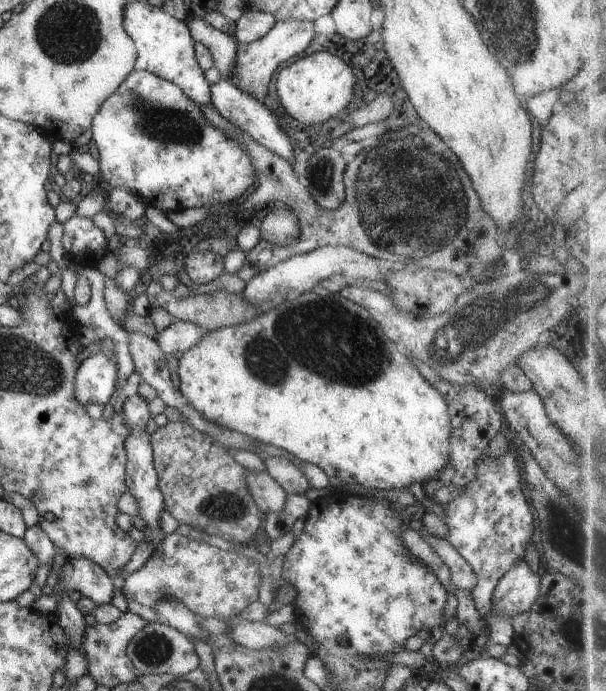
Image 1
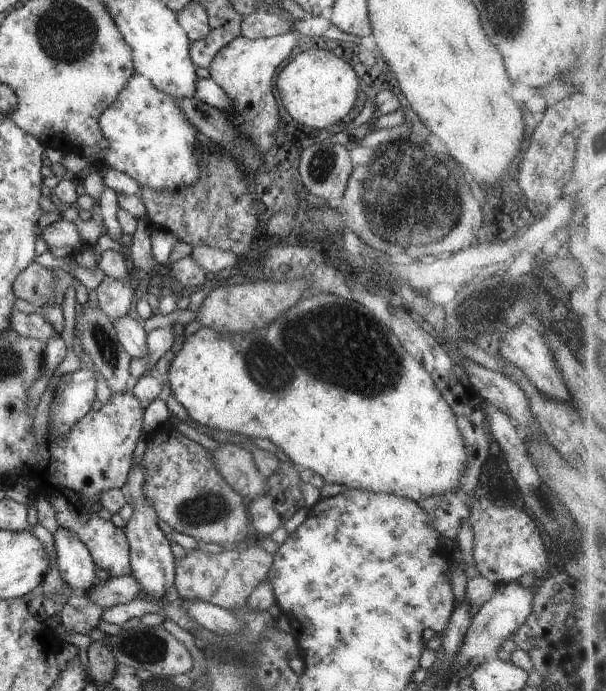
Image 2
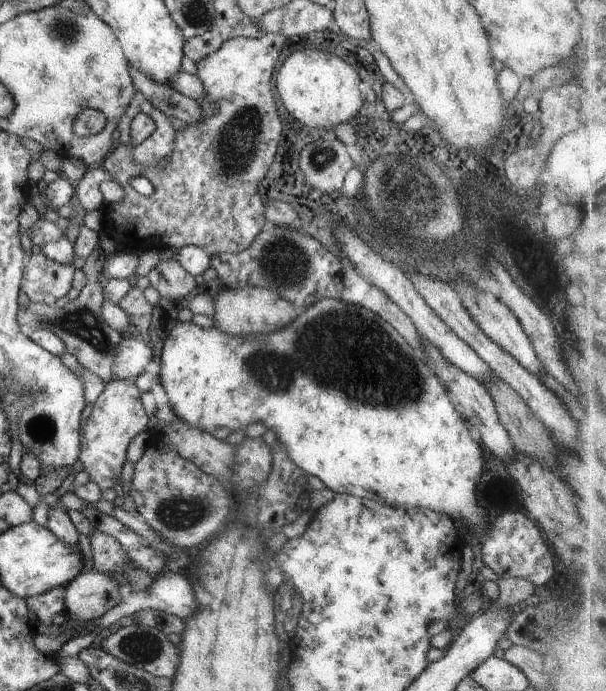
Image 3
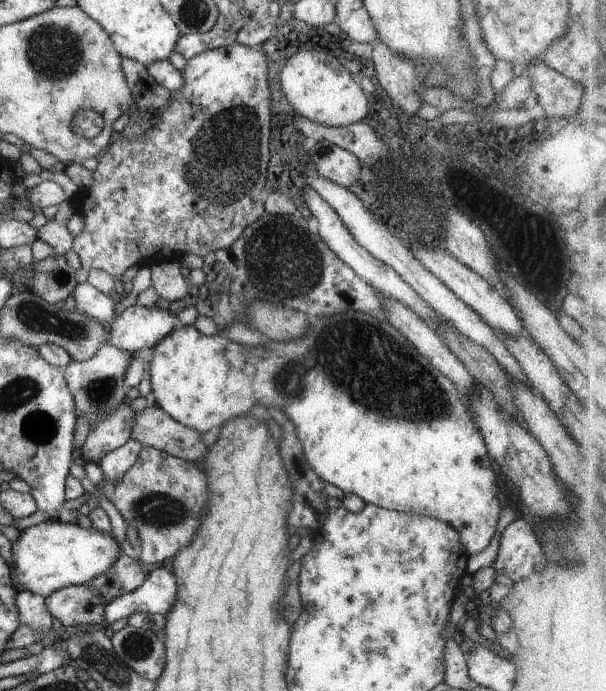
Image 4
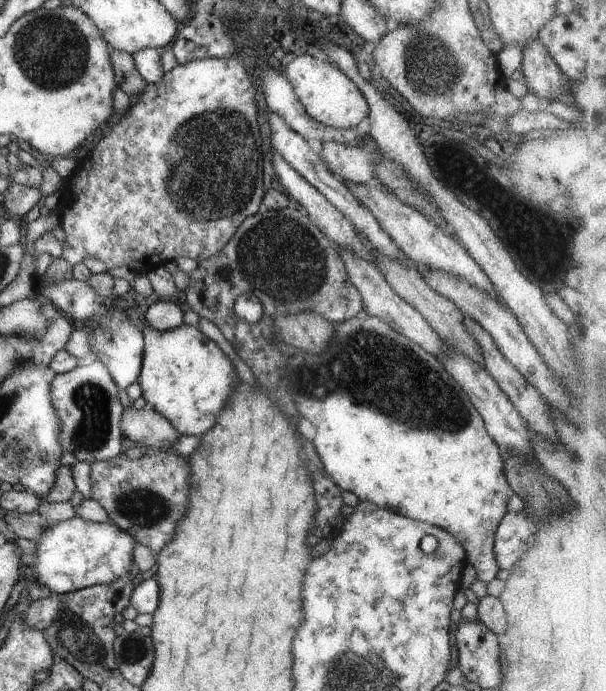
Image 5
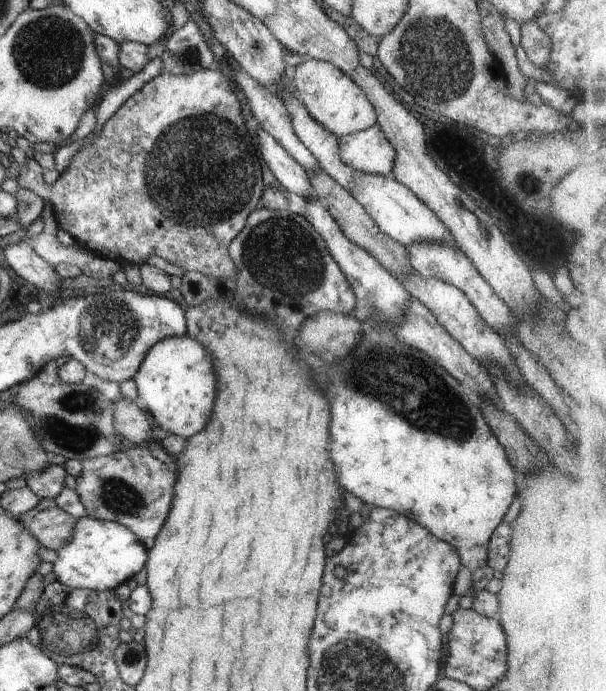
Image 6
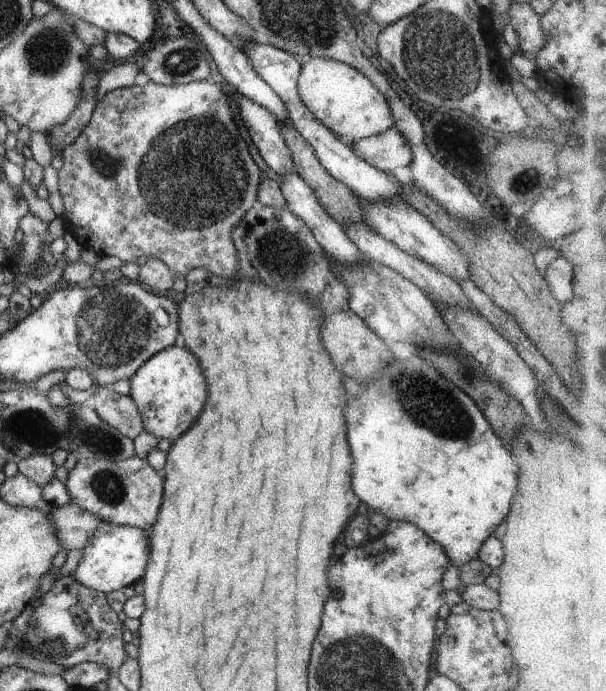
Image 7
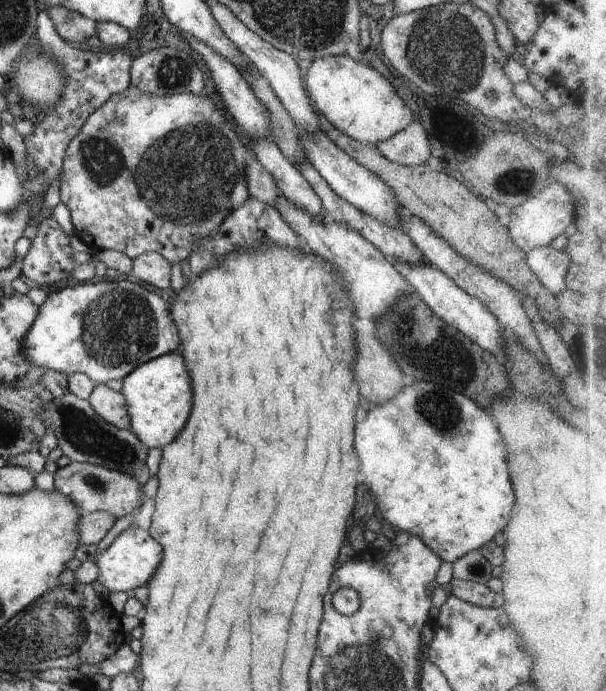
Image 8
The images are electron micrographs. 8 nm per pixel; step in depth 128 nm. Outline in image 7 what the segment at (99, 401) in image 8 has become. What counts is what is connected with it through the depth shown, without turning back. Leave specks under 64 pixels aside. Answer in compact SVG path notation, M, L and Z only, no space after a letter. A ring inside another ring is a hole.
M99 388L93 396L98 417L123 436L133 440L145 431L139 409L130 396L120 396L108 388Z

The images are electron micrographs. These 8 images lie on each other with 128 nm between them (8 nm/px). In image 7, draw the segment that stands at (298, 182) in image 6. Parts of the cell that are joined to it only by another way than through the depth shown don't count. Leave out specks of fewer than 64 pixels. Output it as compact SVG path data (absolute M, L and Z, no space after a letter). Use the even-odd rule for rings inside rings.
M236 90L234 94L240 102L244 125L264 162L278 175L294 170L290 150L280 135L281 128L276 118L262 106L238 95Z

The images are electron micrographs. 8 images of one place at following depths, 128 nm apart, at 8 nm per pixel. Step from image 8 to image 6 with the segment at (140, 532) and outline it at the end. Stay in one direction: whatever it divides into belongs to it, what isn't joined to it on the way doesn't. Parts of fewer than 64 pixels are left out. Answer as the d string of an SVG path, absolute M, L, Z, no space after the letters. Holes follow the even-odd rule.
M80 517L74 526L74 538L66 542L52 563L56 581L72 589L115 591L129 582L145 566L147 550L126 526L112 521Z

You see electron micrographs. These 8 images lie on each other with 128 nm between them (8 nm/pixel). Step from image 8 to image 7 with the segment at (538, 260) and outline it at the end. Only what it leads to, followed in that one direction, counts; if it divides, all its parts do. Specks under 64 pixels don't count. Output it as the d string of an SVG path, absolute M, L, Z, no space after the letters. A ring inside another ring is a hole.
M562 256L557 257L545 272L542 272L549 290L563 306L574 298L573 292L573 266Z

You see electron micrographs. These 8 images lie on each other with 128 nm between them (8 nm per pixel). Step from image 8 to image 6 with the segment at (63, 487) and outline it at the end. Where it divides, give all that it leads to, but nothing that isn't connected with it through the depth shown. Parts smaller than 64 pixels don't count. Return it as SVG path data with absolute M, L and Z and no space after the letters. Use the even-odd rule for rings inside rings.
M131 444L128 450L84 458L81 464L83 470L76 477L75 491L86 507L86 517L124 525L136 534L145 548L152 548L172 508L178 478L176 462L161 462L152 455L150 445Z

